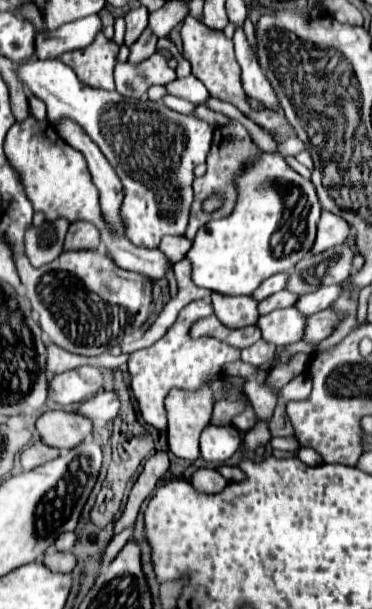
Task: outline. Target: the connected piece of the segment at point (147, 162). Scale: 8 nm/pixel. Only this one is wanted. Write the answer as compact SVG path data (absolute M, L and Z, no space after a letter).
M28 60L16 68L26 88L48 106L48 120L76 120L98 144L124 186L120 218L134 246L158 248L162 236L182 236L192 204L194 166L206 162L212 144L212 126L194 116L178 114L160 102L122 98L116 90L96 90L78 82L62 60Z

